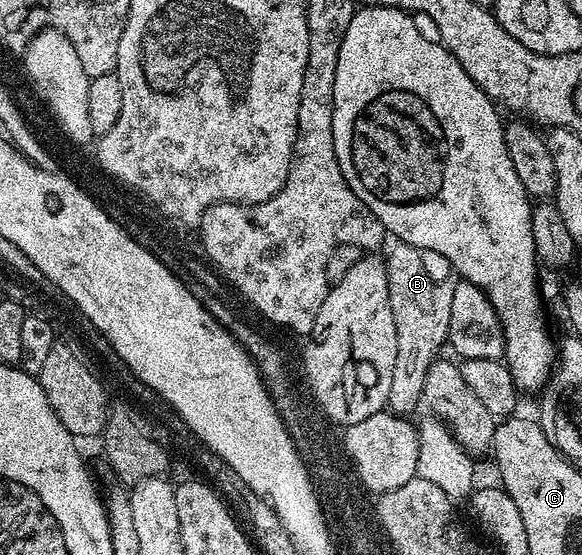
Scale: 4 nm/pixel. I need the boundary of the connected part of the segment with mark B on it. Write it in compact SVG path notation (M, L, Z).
M396 242L394 246L385 255L389 305L393 309L393 325L397 325L397 365L393 365L393 385L387 407L394 414L407 417L415 406L420 406L425 373L440 354L439 346L447 343L457 279L451 262L441 253L408 243Z

